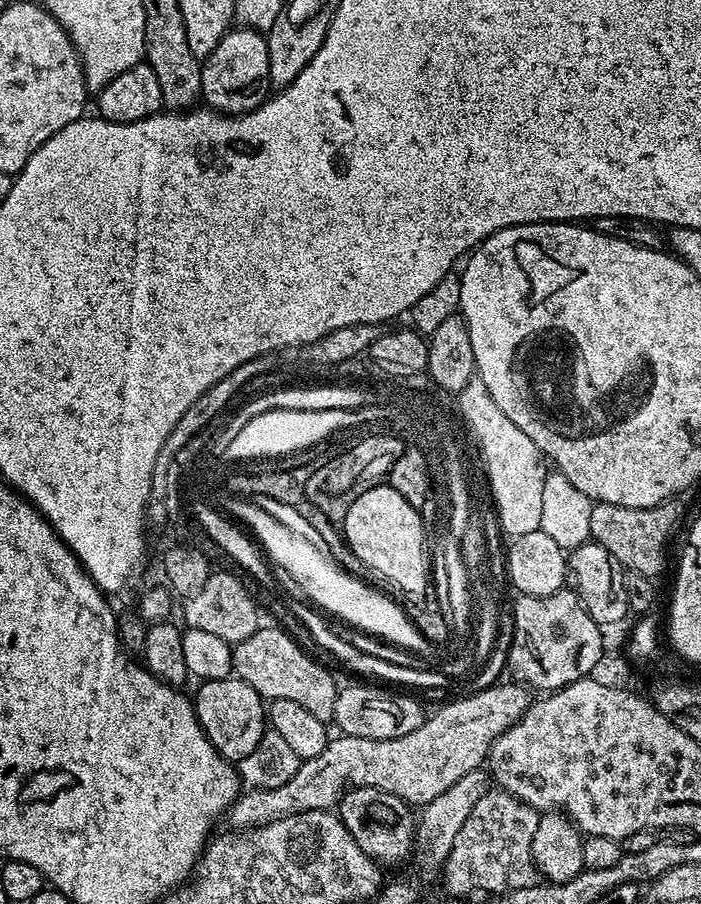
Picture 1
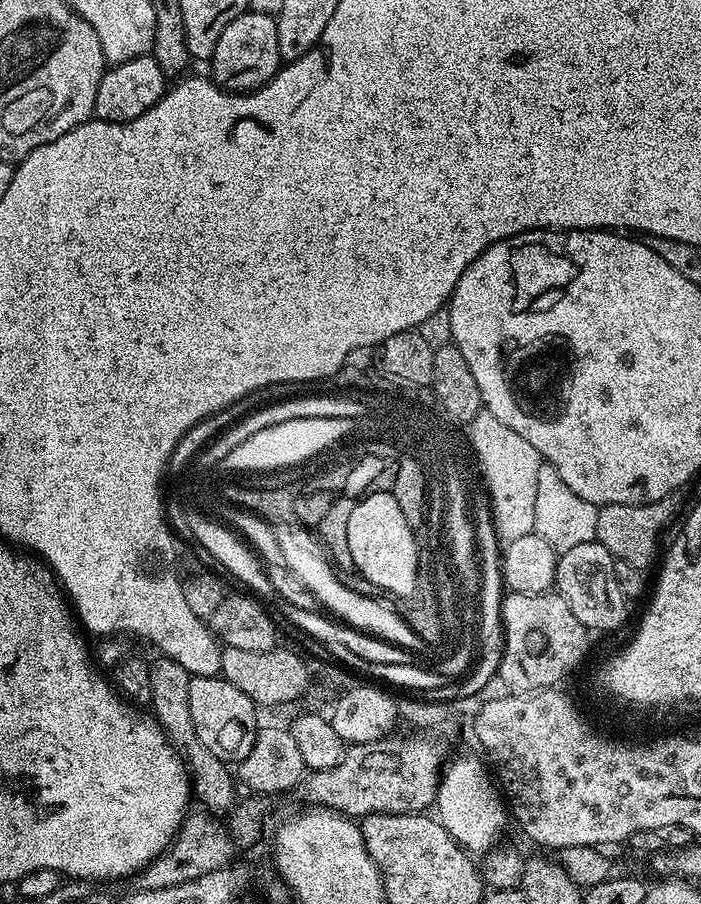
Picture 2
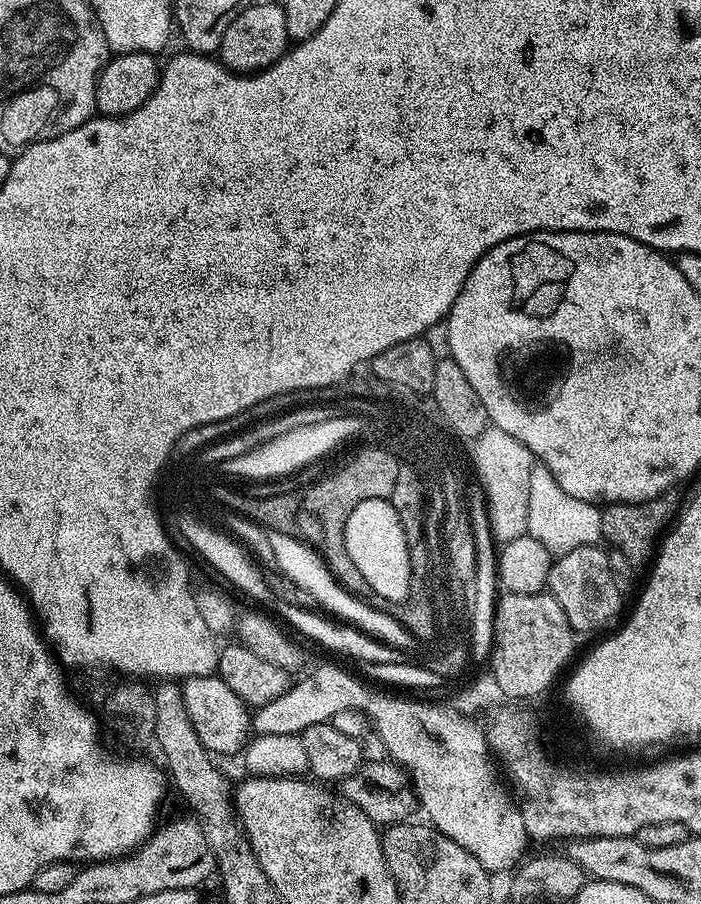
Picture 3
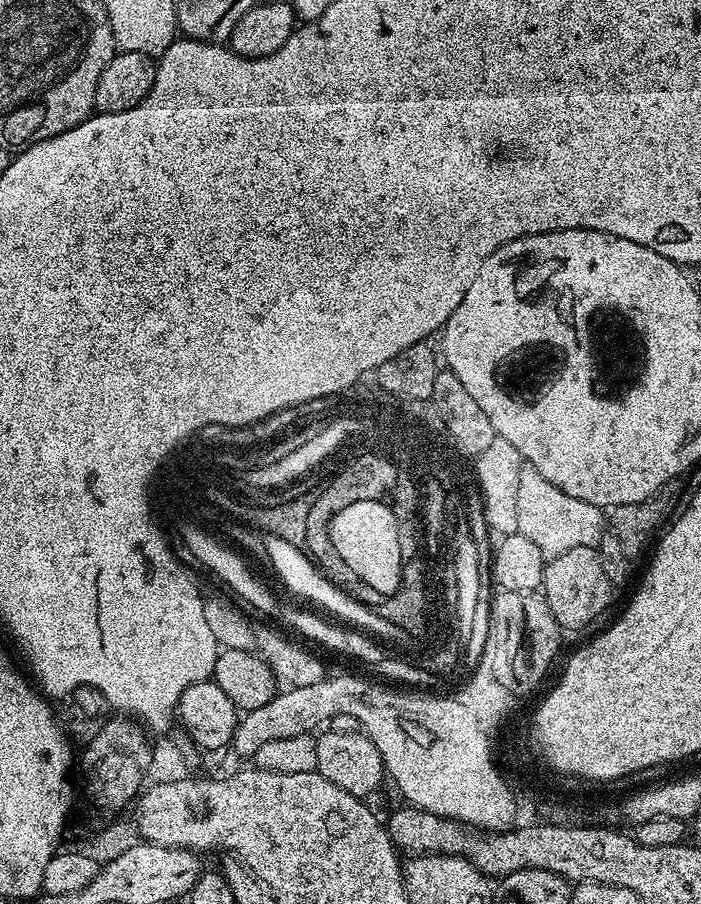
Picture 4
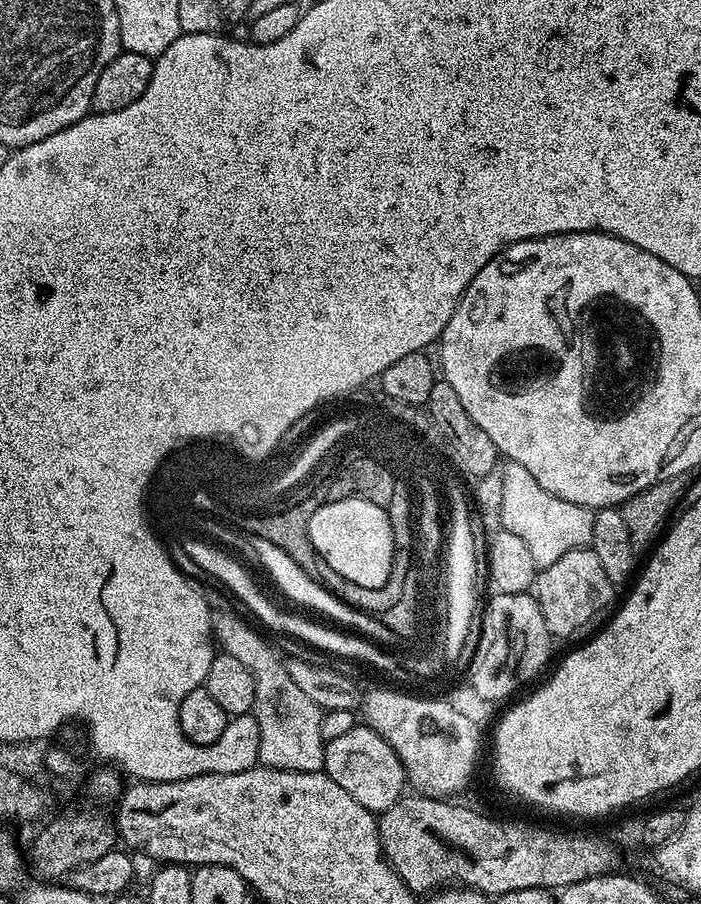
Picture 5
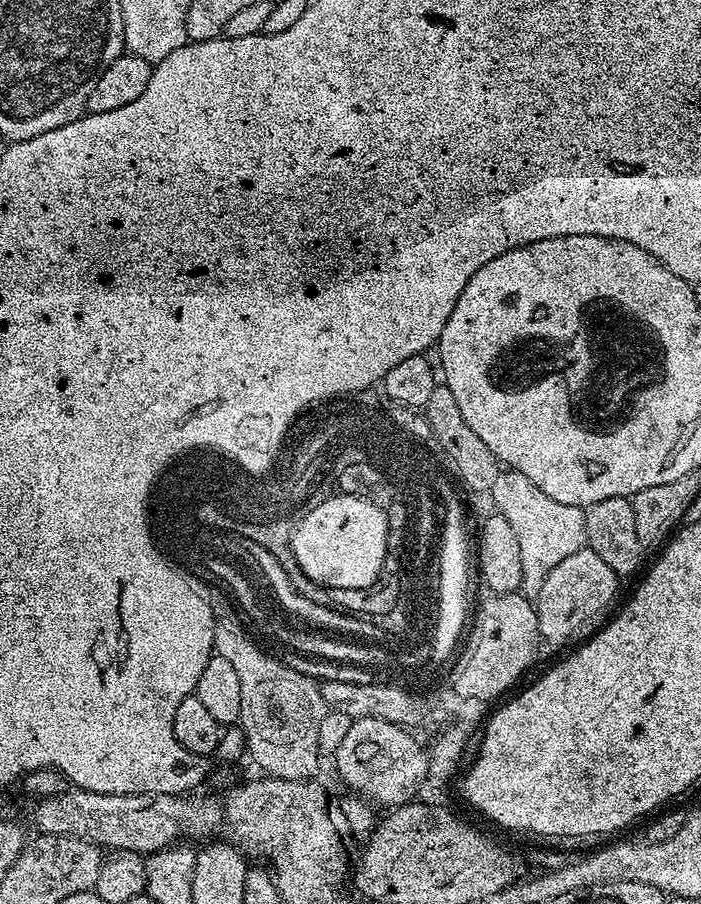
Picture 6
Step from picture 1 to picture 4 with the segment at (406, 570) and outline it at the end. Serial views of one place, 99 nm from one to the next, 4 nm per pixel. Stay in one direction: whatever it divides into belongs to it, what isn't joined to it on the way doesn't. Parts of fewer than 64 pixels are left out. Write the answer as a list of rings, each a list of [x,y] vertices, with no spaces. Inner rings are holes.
[[[380,500],[355,502],[333,517],[328,528],[334,550],[338,550],[346,565],[386,598],[391,598],[400,586],[396,583],[396,540],[401,531],[393,509]]]

